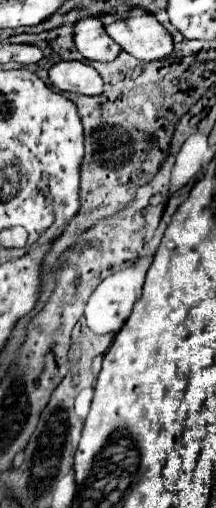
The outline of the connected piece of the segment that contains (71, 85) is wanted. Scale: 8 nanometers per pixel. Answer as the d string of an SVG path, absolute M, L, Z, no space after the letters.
M61 61L49 71L51 83L59 91L81 93L81 95L101 95L103 79L101 75L87 63L81 61Z

